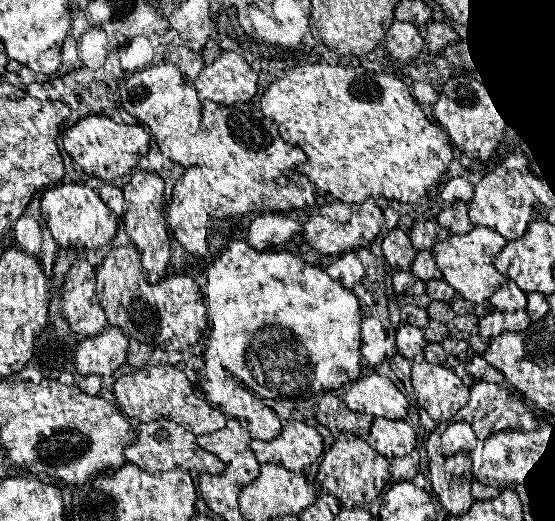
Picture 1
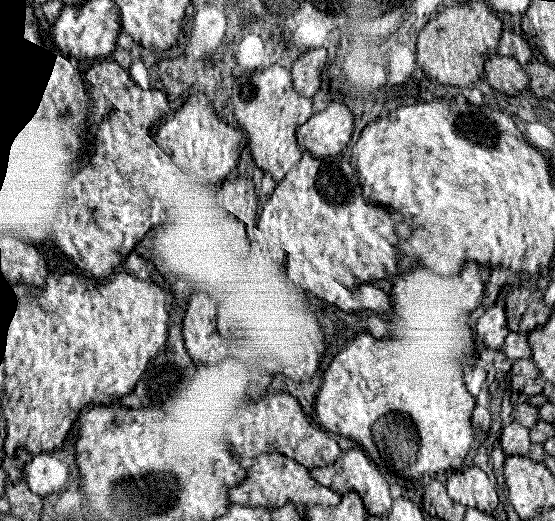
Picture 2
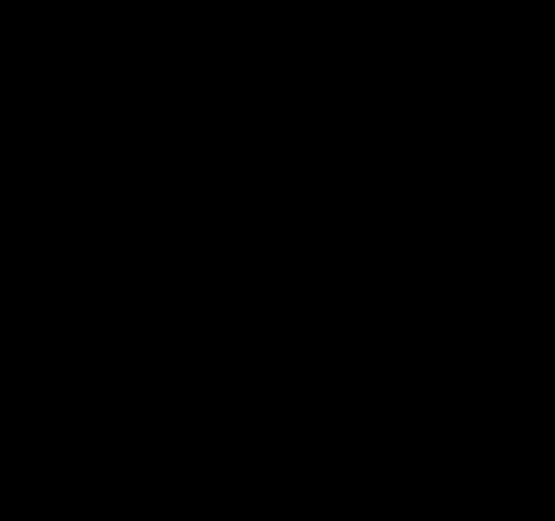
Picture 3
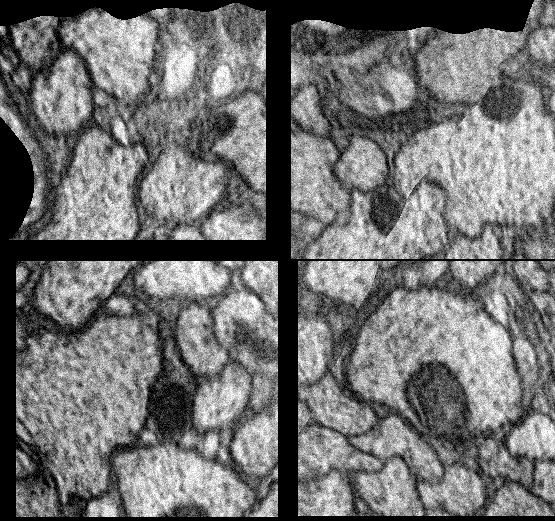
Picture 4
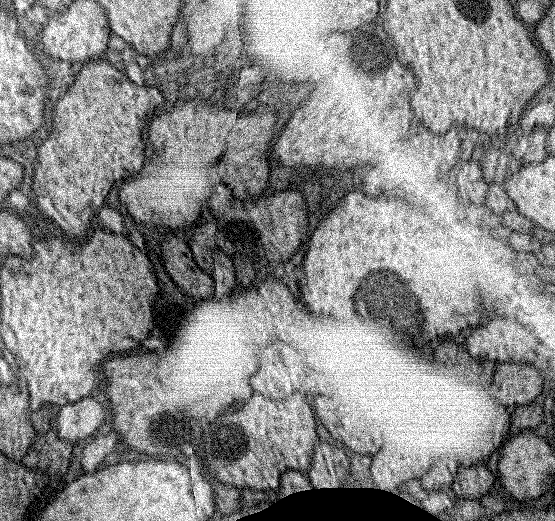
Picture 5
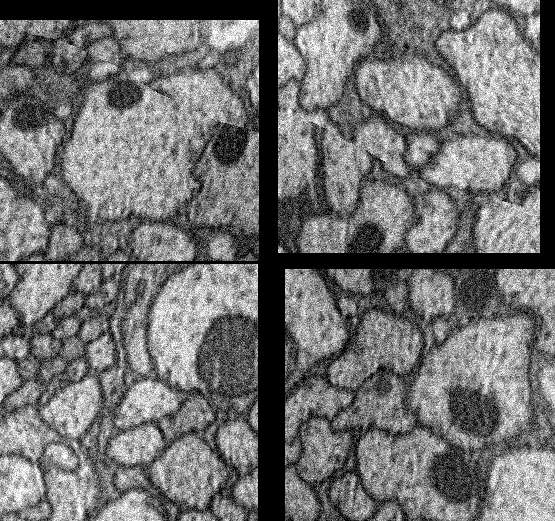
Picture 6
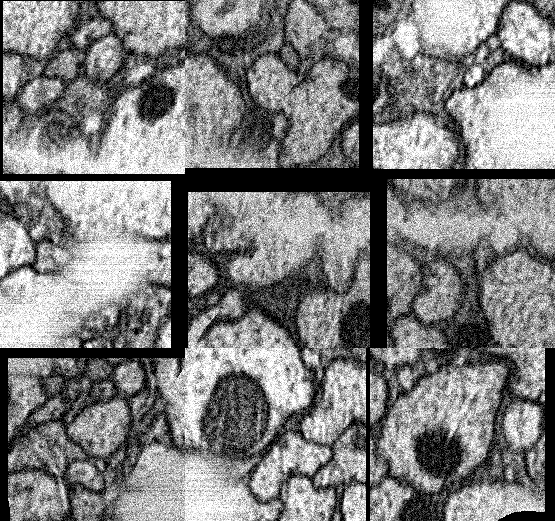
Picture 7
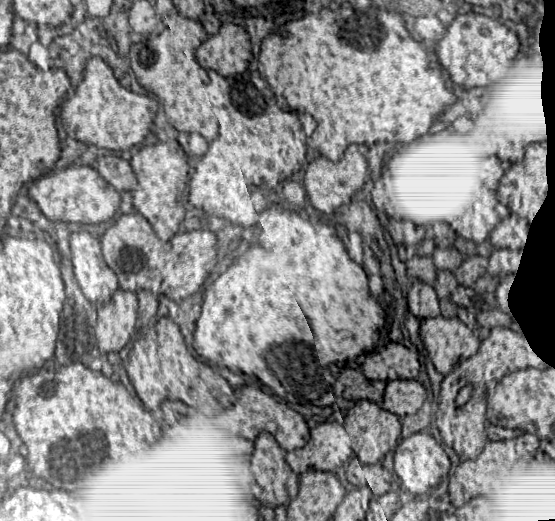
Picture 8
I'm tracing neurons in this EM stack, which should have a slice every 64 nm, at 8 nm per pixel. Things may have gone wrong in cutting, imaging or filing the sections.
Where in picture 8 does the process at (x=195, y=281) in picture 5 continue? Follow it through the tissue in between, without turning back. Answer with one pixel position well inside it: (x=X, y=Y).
(x=96, y=281)

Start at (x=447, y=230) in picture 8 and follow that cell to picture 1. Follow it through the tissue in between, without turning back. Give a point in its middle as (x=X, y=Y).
(x=440, y=291)

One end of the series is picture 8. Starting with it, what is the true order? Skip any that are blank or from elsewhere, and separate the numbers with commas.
8, 2, 4, 5, 1, 7, 6

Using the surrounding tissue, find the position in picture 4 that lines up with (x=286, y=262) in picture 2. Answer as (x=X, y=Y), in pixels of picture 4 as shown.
(x=304, y=268)

